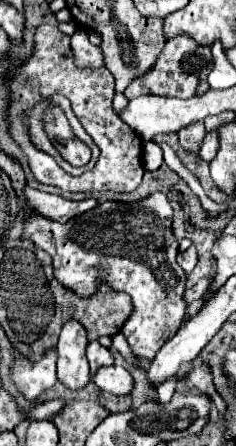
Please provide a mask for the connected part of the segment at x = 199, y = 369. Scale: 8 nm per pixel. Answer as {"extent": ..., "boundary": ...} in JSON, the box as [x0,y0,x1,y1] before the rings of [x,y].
{"extent":[186,360,218,398],"boundary":[[[194,360],[194,368],[192,368],[192,372],[188,374],[188,378],[186,378],[186,386],[188,386],[188,388],[194,386],[194,388],[198,388],[200,392],[210,394],[212,398],[218,396],[218,392],[214,390],[214,384],[212,384],[210,368],[208,368],[206,364],[198,362],[198,360]]]}

